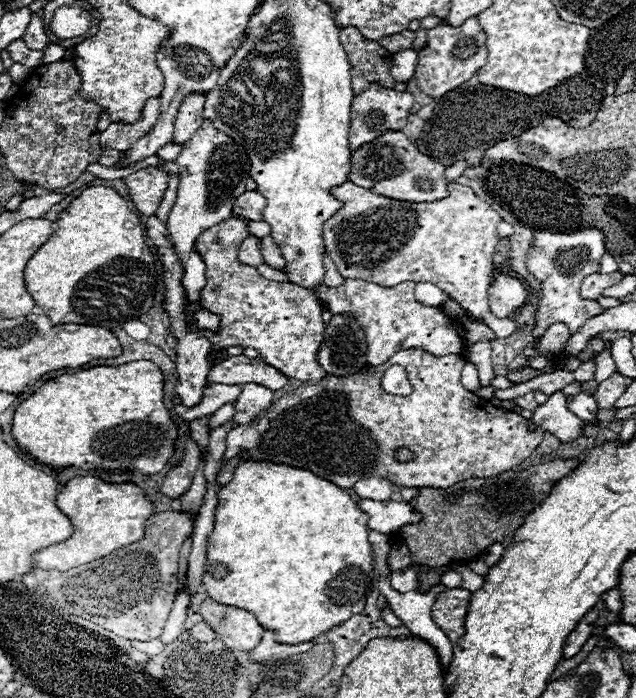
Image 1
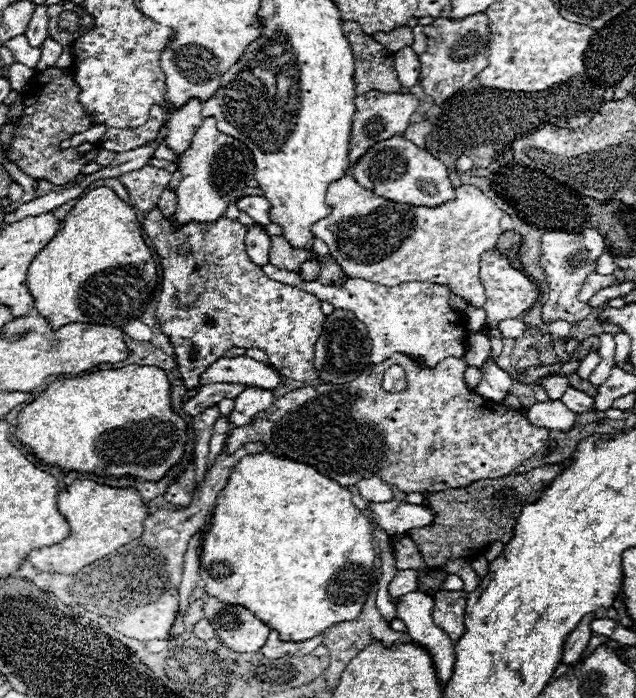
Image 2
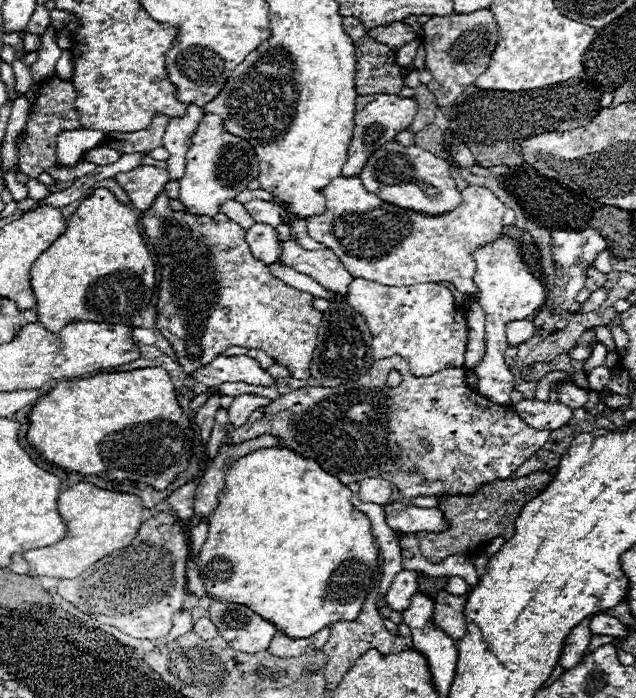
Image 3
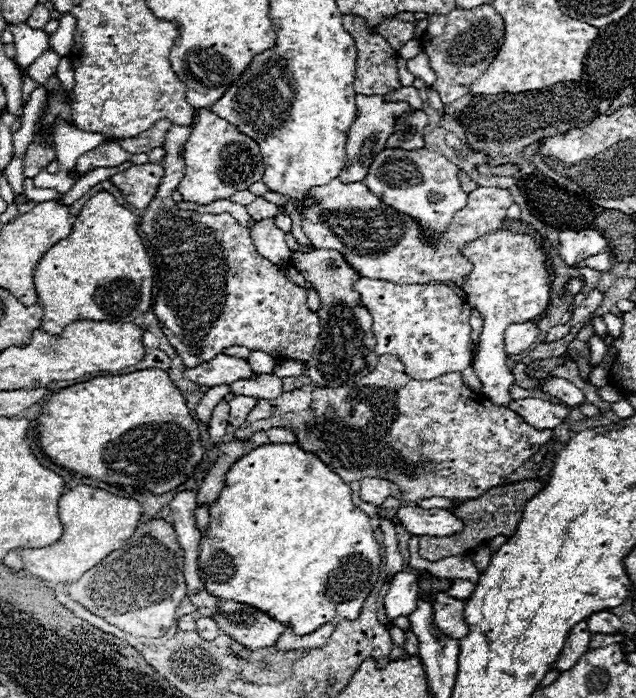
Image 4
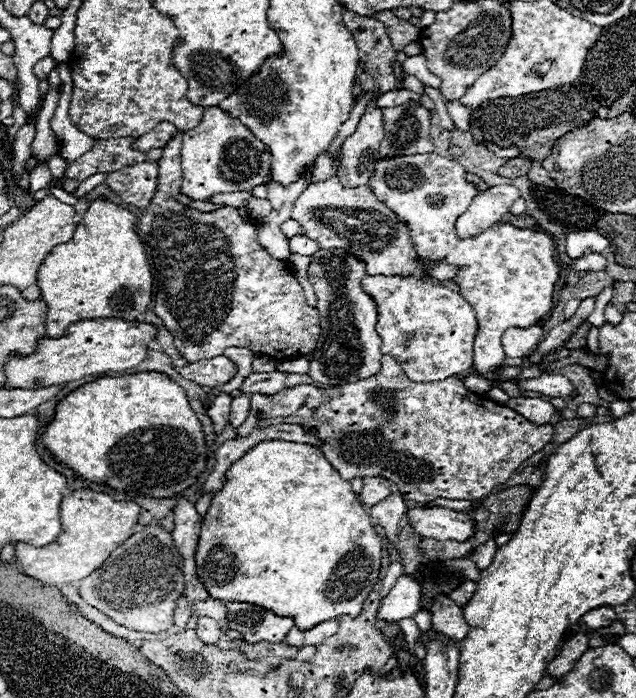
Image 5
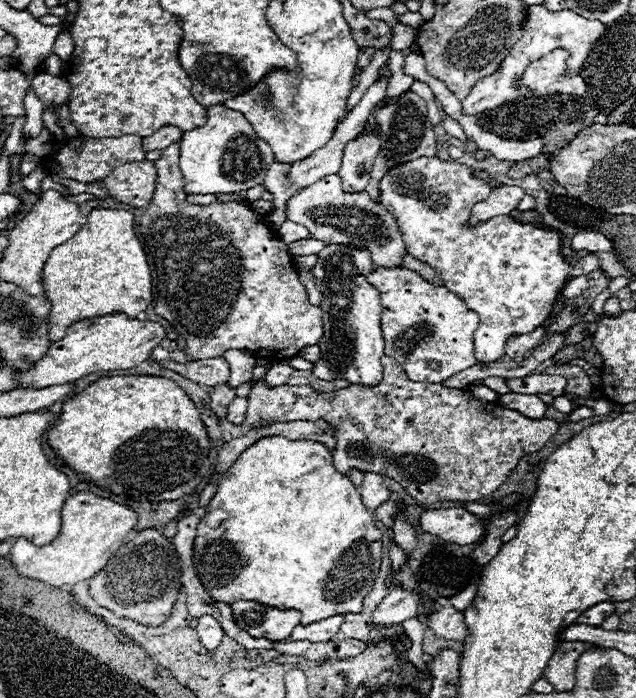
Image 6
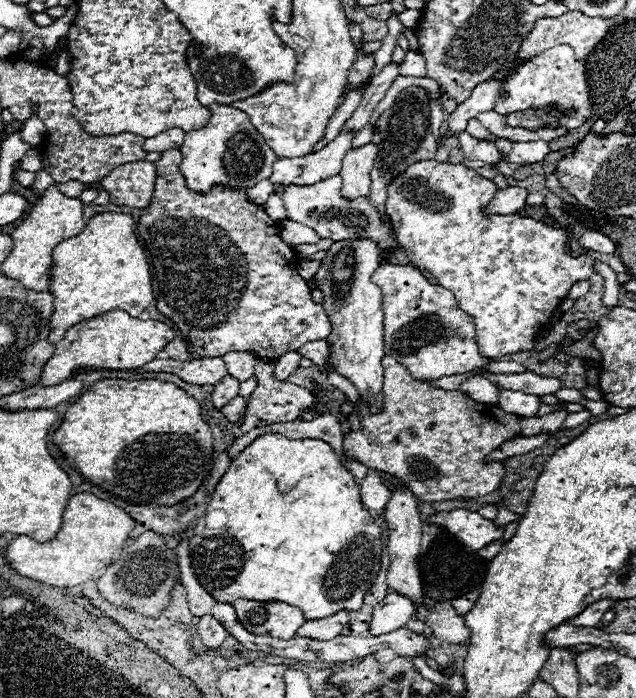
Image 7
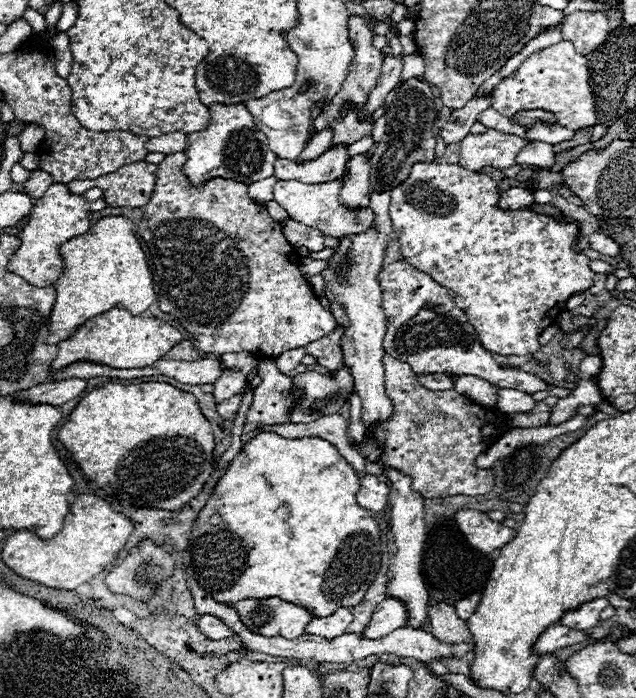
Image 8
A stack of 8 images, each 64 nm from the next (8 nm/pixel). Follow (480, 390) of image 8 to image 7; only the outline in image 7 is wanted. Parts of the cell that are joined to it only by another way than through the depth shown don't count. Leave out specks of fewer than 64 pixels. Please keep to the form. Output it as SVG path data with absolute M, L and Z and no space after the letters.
M482 376L468 378L466 382L460 384L458 390L470 394L472 400L478 400L478 402L484 402L484 404L496 404L498 392L500 392L488 378L482 378Z

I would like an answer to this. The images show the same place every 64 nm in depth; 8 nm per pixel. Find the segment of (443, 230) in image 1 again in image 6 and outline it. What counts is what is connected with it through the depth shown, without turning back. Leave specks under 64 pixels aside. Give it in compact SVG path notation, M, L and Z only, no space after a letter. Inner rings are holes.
M330 174L316 184L300 190L288 200L288 218L306 226L310 238L322 240L326 246L344 244L356 248L368 248L374 270L378 268L402 268L402 258L408 254L402 232L396 218L366 192L344 192L340 188L340 176ZM496 186L492 188L490 196L486 200L480 200L472 206L468 224L478 226L480 222L488 222L496 216L508 216L516 204L522 200L524 190L518 186ZM536 328L530 334L516 334L516 336L512 334L510 340L506 340L506 356L510 356L512 360L526 356L532 348L536 348L544 340L544 336L546 336L544 328Z

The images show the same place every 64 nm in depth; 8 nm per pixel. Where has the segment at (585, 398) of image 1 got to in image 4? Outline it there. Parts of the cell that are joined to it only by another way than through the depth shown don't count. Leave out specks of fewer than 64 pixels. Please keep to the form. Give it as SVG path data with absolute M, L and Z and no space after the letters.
M546 378L540 382L540 388L544 392L548 392L550 396L560 398L560 402L566 406L582 406L584 404L582 390L564 378Z

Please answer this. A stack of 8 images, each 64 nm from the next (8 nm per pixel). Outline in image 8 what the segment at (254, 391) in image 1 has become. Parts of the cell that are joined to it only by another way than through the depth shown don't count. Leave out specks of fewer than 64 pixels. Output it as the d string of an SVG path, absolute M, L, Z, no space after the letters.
M238 394L238 396L234 396L234 398L230 398L230 400L222 402L222 404L218 404L216 408L218 408L218 414L220 414L222 418L234 420L234 418L236 418L236 412L238 412L238 408L240 408L240 404L242 404L242 394Z

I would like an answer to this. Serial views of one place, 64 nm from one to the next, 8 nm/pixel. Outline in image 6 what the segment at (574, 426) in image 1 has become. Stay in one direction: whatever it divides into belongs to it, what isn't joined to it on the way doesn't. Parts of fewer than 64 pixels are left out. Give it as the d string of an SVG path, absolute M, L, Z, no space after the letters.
M518 392L502 394L500 404L504 408L514 408L516 412L522 412L522 416L530 416L530 420L542 420L548 410L548 404L542 402L538 396L518 394Z

